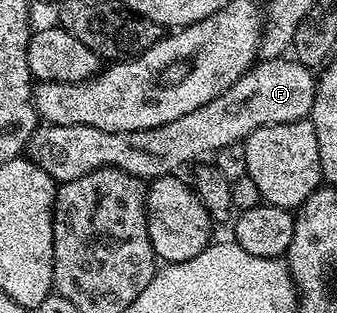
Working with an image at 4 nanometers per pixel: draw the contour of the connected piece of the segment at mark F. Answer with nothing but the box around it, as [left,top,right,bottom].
[25,57,316,184]

